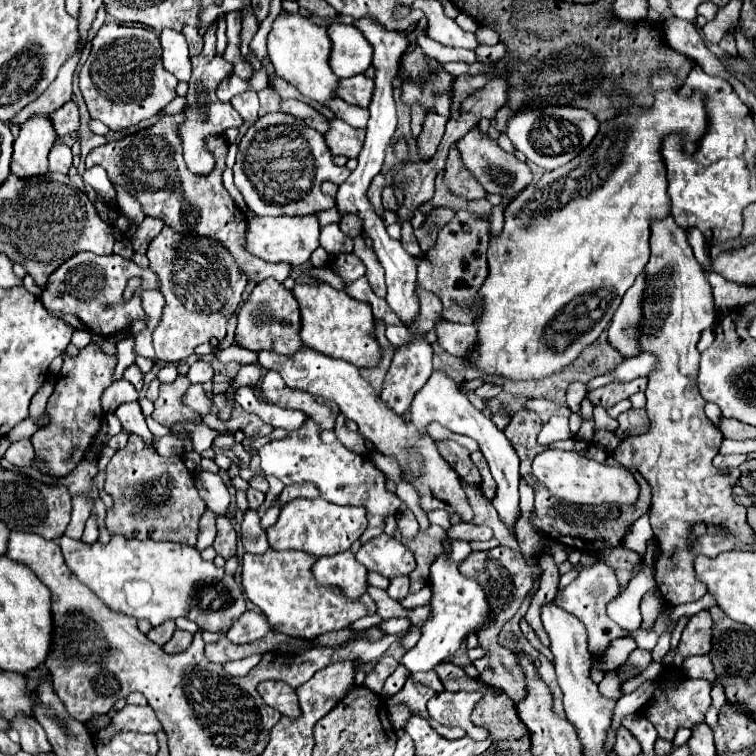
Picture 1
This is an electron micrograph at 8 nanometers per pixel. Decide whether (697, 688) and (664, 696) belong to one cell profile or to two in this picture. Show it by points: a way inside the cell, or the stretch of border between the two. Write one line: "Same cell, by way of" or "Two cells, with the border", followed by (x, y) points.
Same cell, by way of (678, 695)

